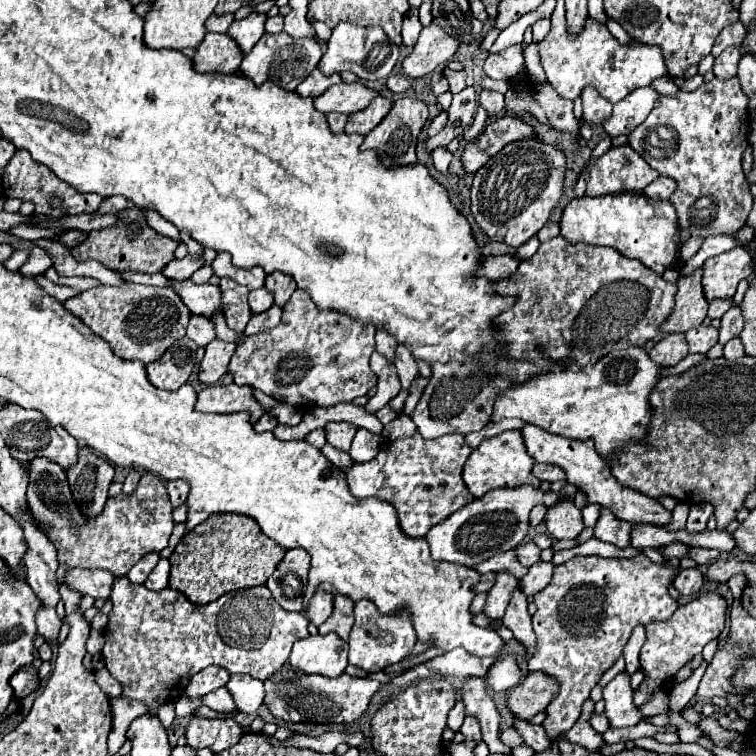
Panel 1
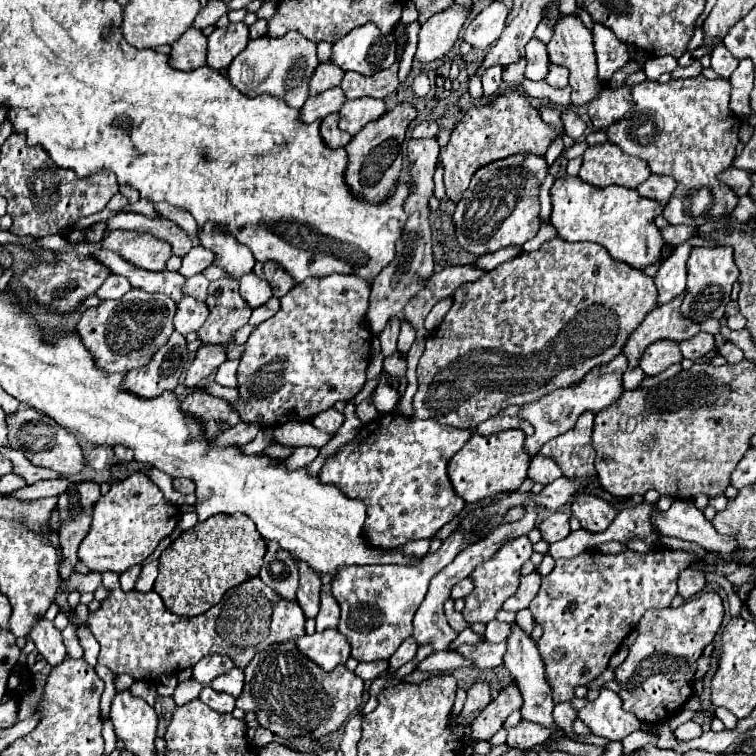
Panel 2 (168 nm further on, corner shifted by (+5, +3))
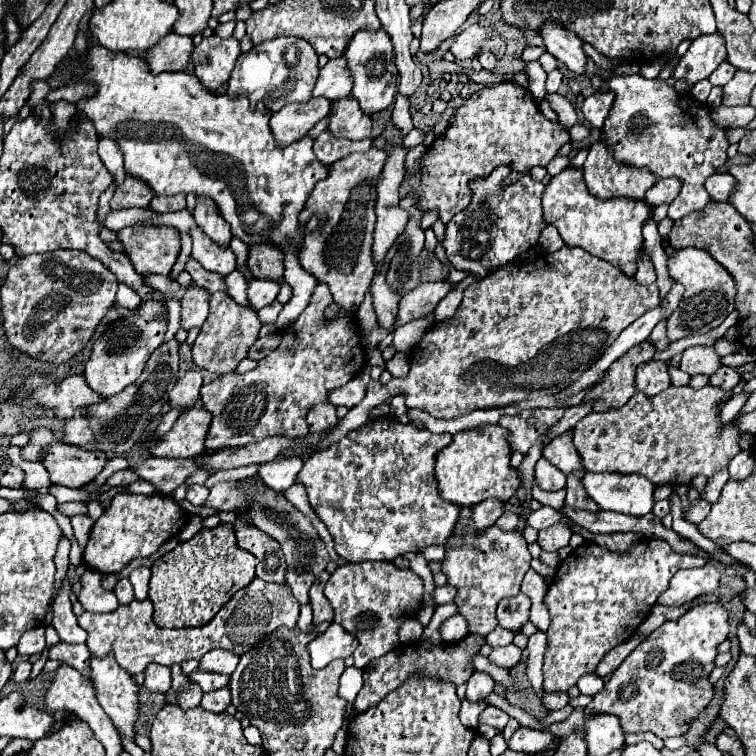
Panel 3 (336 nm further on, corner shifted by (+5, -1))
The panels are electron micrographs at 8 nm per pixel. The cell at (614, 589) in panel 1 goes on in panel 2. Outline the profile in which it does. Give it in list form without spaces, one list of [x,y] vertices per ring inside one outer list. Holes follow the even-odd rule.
[[[656,546],[656,552],[620,552],[616,556],[602,554],[598,550],[588,550],[570,560],[556,560],[554,570],[542,578],[542,586],[536,598],[530,602],[530,612],[534,620],[542,626],[542,638],[538,640],[538,650],[546,666],[546,682],[552,688],[554,702],[570,702],[574,698],[576,686],[588,686],[606,668],[610,656],[620,648],[622,640],[638,626],[642,614],[648,608],[668,608],[676,596],[676,580],[684,568],[694,560],[688,552],[668,550]]]

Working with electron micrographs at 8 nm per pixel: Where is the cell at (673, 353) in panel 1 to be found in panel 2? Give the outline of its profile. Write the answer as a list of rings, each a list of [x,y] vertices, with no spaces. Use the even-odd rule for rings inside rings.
[[[658,340],[658,342],[652,342],[650,348],[644,350],[644,354],[640,358],[640,368],[648,376],[654,376],[654,374],[664,372],[668,366],[672,366],[680,360],[682,360],[682,352],[678,348],[678,342]]]

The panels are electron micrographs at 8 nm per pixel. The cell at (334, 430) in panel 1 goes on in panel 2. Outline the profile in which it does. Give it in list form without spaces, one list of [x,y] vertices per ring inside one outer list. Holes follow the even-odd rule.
[[[330,408],[330,410],[324,410],[324,412],[316,414],[310,422],[312,422],[318,430],[334,436],[334,434],[338,432],[338,428],[342,426],[342,422],[344,422],[344,414],[338,414],[334,408]]]

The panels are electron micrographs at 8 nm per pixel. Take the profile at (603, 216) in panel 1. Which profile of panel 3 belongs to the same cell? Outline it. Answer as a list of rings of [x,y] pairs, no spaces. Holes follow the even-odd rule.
[[[568,166],[558,176],[554,176],[546,186],[546,192],[542,196],[542,208],[544,208],[546,222],[560,232],[566,246],[584,248],[592,256],[598,256],[610,262],[612,266],[620,268],[626,276],[635,275],[636,258],[644,242],[642,226],[652,212],[652,208],[646,202],[640,200],[632,202],[626,198],[600,200],[586,190],[582,168]]]

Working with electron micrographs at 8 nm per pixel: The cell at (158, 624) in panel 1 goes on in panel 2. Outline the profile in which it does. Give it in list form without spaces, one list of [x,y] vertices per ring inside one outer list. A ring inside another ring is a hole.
[[[104,572],[102,578],[104,578],[102,584],[110,594],[102,602],[102,606],[96,612],[90,612],[90,616],[88,616],[92,634],[100,642],[98,664],[106,666],[114,674],[128,674],[134,680],[144,680],[144,682],[154,684],[164,674],[178,674],[186,668],[192,668],[206,654],[224,654],[234,662],[236,668],[246,670],[246,666],[250,664],[250,660],[254,658],[256,652],[266,650],[274,644],[296,640],[298,636],[304,636],[304,620],[306,618],[304,618],[302,608],[298,608],[296,602],[282,600],[260,578],[250,578],[244,584],[230,588],[216,606],[212,606],[208,612],[204,612],[200,616],[178,616],[178,614],[170,612],[154,590],[146,592],[146,594],[142,594],[138,590],[124,592],[120,588],[118,574],[114,574],[114,572]]]

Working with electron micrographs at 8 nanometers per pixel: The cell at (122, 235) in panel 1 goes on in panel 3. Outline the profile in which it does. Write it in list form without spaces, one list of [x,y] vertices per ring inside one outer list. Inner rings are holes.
[[[134,224],[126,226],[118,232],[118,238],[122,240],[126,248],[126,256],[134,264],[134,270],[142,276],[146,274],[164,274],[168,276],[178,254],[180,254],[180,232],[172,226],[154,226],[154,224]]]

